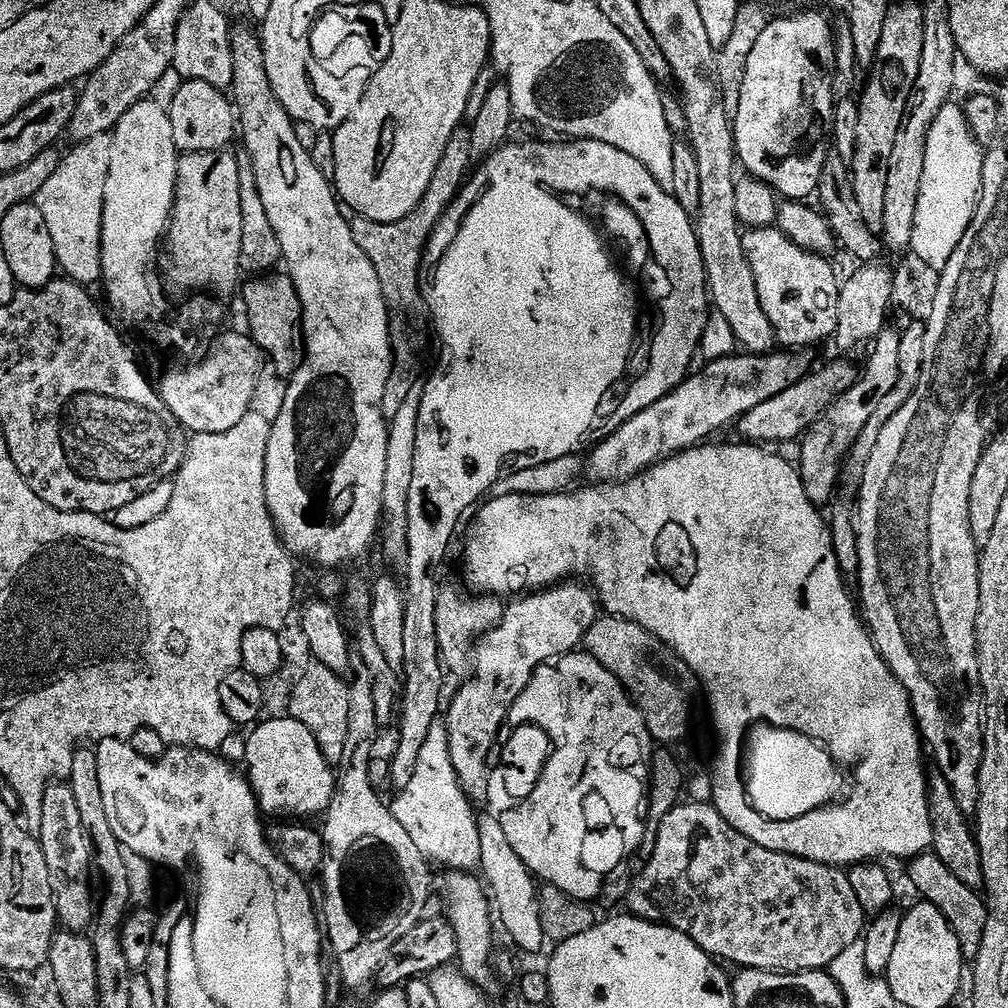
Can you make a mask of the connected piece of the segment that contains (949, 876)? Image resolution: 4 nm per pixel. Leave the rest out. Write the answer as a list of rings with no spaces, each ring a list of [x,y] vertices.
[[[921,854],[911,857],[908,866],[908,876],[912,879],[913,886],[921,892],[920,896],[942,912],[950,929],[957,935],[965,961],[975,961],[978,946],[982,946],[982,930],[986,930],[988,906],[983,895],[977,889],[965,886],[948,869],[946,862],[942,862],[935,854]]]

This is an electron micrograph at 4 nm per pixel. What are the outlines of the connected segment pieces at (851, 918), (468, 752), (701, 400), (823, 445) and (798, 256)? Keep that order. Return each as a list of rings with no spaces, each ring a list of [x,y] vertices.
[[[684,802],[674,810],[670,810],[670,814],[666,814],[666,818],[660,827],[658,846],[654,850],[654,858],[646,861],[643,867],[644,873],[633,882],[632,889],[628,892],[627,911],[633,916],[639,916],[642,920],[649,920],[652,924],[666,924],[669,928],[686,934],[709,956],[720,962],[729,960],[732,964],[740,964],[736,966],[741,969],[757,968],[763,972],[786,973],[819,972],[827,969],[848,946],[861,939],[866,927],[865,912],[862,906],[858,904],[858,897],[854,894],[854,889],[850,886],[848,873],[843,867],[819,864],[813,860],[798,858],[785,852],[766,850],[762,846],[758,846],[758,842],[754,842],[743,836],[738,830],[734,830],[734,826],[730,826],[730,822],[726,822],[726,818],[722,818],[722,814],[712,804]]]
[[[561,582],[553,587],[543,589],[538,592],[531,594],[525,594],[519,598],[513,599],[511,603],[504,609],[504,617],[501,622],[492,632],[489,632],[484,636],[482,643],[478,648],[478,659],[474,664],[474,674],[469,677],[468,680],[463,681],[459,685],[456,697],[452,700],[452,705],[447,705],[446,708],[446,723],[448,726],[448,741],[450,742],[450,762],[454,762],[454,770],[458,774],[460,784],[464,787],[464,791],[468,793],[469,797],[473,801],[479,802],[484,800],[488,796],[488,768],[490,768],[489,756],[493,745],[497,743],[498,738],[496,735],[500,732],[500,727],[503,726],[504,722],[509,719],[509,712],[511,707],[514,706],[514,702],[518,699],[519,695],[522,694],[527,688],[527,684],[532,680],[532,675],[541,668],[542,665],[549,663],[561,656],[566,656],[570,652],[575,652],[583,645],[584,636],[590,630],[590,626],[598,618],[598,601],[596,599],[595,591],[591,587],[583,588],[580,584],[572,584],[576,582]]]
[[[776,350],[771,354],[733,354],[705,363],[701,372],[693,371],[675,390],[666,393],[661,400],[654,402],[646,410],[634,414],[634,418],[627,420],[621,428],[614,430],[612,435],[595,445],[590,452],[592,457],[587,457],[586,460],[587,479],[601,484],[620,484],[623,480],[634,479],[647,468],[653,468],[661,460],[705,443],[709,438],[715,437],[712,435],[719,428],[724,428],[727,424],[735,425],[740,417],[754,410],[754,406],[762,406],[762,402],[782,394],[782,390],[803,380],[809,375],[813,367],[811,364],[812,360],[808,354],[789,354],[784,350]]]
[[[886,326],[874,341],[874,352],[857,381],[852,384],[835,403],[814,423],[801,439],[802,462],[798,471],[803,482],[803,492],[810,502],[819,508],[826,507],[836,494],[836,488],[842,478],[842,465],[851,451],[853,444],[861,436],[871,415],[878,410],[878,405],[890,394],[891,388],[898,382],[901,373],[898,349],[902,334],[897,328]]]
[[[776,226],[745,231],[744,249],[750,270],[754,270],[762,310],[774,326],[777,341],[788,350],[808,350],[811,344],[831,341],[838,326],[842,287],[831,259],[796,245]]]

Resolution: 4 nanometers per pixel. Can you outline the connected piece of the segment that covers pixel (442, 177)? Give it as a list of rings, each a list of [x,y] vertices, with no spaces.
[[[461,126],[450,138],[442,154],[442,162],[438,162],[438,170],[434,170],[434,178],[422,202],[412,213],[398,222],[383,224],[359,218],[351,224],[358,246],[362,246],[366,258],[370,258],[370,262],[374,262],[374,270],[378,270],[378,282],[382,282],[384,297],[392,311],[392,373],[386,381],[386,394],[380,403],[384,418],[389,422],[394,418],[394,414],[398,414],[404,399],[410,395],[413,384],[421,379],[420,371],[423,370],[424,359],[428,356],[428,340],[424,335],[430,332],[430,313],[425,285],[420,285],[420,267],[423,264],[425,267],[426,264],[428,240],[434,234],[440,219],[444,217],[445,210],[460,195],[460,189],[464,187],[473,169],[472,163],[472,134],[467,127]]]

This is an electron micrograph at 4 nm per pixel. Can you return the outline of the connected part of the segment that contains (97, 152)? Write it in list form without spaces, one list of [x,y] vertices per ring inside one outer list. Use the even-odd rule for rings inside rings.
[[[111,135],[90,138],[77,143],[69,156],[61,159],[58,170],[42,186],[34,203],[46,218],[46,230],[54,238],[54,250],[59,271],[69,280],[85,286],[101,283],[104,266],[100,254],[103,238],[106,180],[112,158]]]

